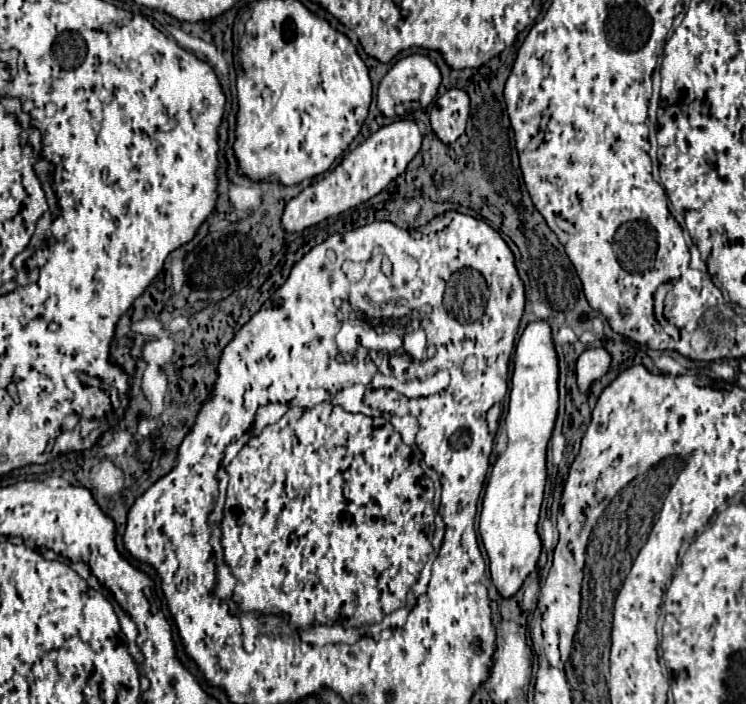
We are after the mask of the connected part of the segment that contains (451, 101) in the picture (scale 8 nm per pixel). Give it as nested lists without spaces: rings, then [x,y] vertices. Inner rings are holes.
[[[446,91],[432,107],[430,123],[442,143],[454,143],[464,133],[470,117],[470,99],[466,91]]]

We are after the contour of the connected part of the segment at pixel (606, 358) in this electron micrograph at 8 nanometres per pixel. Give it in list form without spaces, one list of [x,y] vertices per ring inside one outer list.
[[[598,347],[598,349],[588,349],[580,355],[578,363],[576,363],[576,375],[578,375],[578,387],[580,391],[588,391],[590,383],[600,379],[608,367],[610,367],[610,355],[606,349]]]

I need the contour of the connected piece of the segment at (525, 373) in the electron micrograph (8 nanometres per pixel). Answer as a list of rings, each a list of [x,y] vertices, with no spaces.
[[[546,321],[530,323],[514,351],[514,373],[508,415],[504,421],[508,433],[508,447],[498,455],[492,475],[486,485],[482,513],[480,513],[480,537],[490,559],[492,583],[498,593],[508,599],[534,571],[542,541],[536,525],[540,517],[540,505],[546,485],[546,447],[554,429],[558,413],[558,357],[552,343],[552,331]]]

